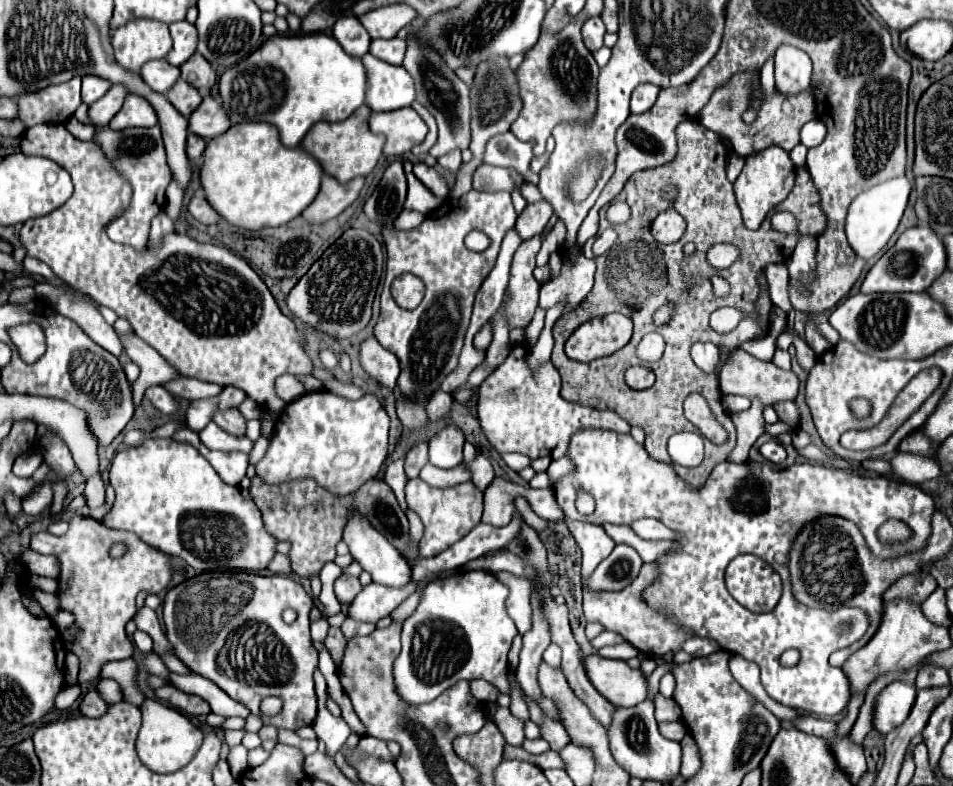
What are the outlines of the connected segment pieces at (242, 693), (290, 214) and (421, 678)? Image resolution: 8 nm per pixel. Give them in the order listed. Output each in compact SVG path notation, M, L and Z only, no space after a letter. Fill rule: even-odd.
M203 572L177 584L175 588L169 588L163 606L165 622L173 614L173 622L169 622L173 652L191 672L215 682L221 690L243 702L251 714L257 716L261 716L259 704L265 696L279 696L283 700L283 710L277 716L265 716L265 724L283 726L289 730L313 724L317 716L317 696L313 686L317 650L311 646L309 636L309 610L313 608L313 600L299 582L279 574L257 576L249 572ZM285 608L293 608L297 612L297 620L293 624L283 622L281 614Z
M247 122L231 126L207 144L199 176L207 202L221 218L237 228L261 230L297 218L315 200L323 170L303 148L283 146L275 126Z
M469 570L427 584L415 612L403 622L401 652L393 662L395 688L409 706L435 700L459 680L487 680L509 694L507 652L517 628L507 616L507 586L485 570ZM417 644L417 654L413 654Z

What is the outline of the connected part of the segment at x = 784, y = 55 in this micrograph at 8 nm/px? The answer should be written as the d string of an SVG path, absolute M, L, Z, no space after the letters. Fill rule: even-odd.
M781 46L775 54L775 88L783 96L793 96L805 90L809 80L811 58L795 46Z

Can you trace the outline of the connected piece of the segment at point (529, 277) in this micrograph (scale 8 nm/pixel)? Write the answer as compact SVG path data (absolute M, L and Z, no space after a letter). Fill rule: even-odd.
M533 236L525 240L513 256L511 278L509 278L511 300L507 304L507 318L511 326L527 326L537 308L539 282L533 278L533 268L535 268L535 256L541 245L541 236Z

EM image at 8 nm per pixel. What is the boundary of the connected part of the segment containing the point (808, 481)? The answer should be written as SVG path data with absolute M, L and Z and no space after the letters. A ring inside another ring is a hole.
M581 430L581 432L577 432L575 438L571 438L571 446L569 446L567 456L575 462L575 474L563 478L555 486L557 506L563 510L563 514L567 518L583 520L583 522L591 522L591 524L605 524L605 522L631 524L639 518L657 518L667 528L681 532L681 540L679 540L681 550L677 554L667 554L667 556L659 558L661 576L657 578L657 582L651 588L645 590L643 598L647 604L651 604L657 612L671 614L683 626L691 628L697 636L717 640L723 650L729 650L733 654L739 654L739 656L755 662L761 668L763 688L773 700L777 700L785 706L791 706L795 710L803 710L803 714L813 714L813 716L835 716L847 708L849 698L851 698L851 688L849 688L847 676L843 674L841 668L829 666L827 658L831 652L857 642L869 628L869 616L861 608L855 608L855 606L853 608L841 606L837 612L833 612L833 610L809 608L809 606L797 602L791 594L789 568L787 568L791 544L793 544L795 536L801 532L801 528L805 526L805 522L813 522L815 518L823 518L823 516L841 516L845 520L851 520L861 530L873 556L877 556L881 560L919 552L925 548L925 544L931 536L931 516L935 512L933 500L923 490L919 490L913 484L887 476L866 478L851 471L823 465L793 464L785 470L771 472L771 468L767 464L749 464L749 462L743 462L743 464L721 462L713 468L709 480L701 488L691 488L683 478L677 476L677 472L673 470L673 464L653 462L653 458L649 458L647 450L643 446L639 446L629 434L615 434L615 432L607 432L607 430ZM755 470L761 470L761 476L755 476ZM577 486L585 488L595 498L597 508L591 516L581 516L573 504ZM891 518L907 522L909 528L913 530L913 538L905 544L899 544L897 548L887 548L877 538L877 528ZM837 624L851 624L849 634L839 636L835 630ZM787 648L797 648L801 652L801 660L793 668L783 668L779 664L779 656Z

